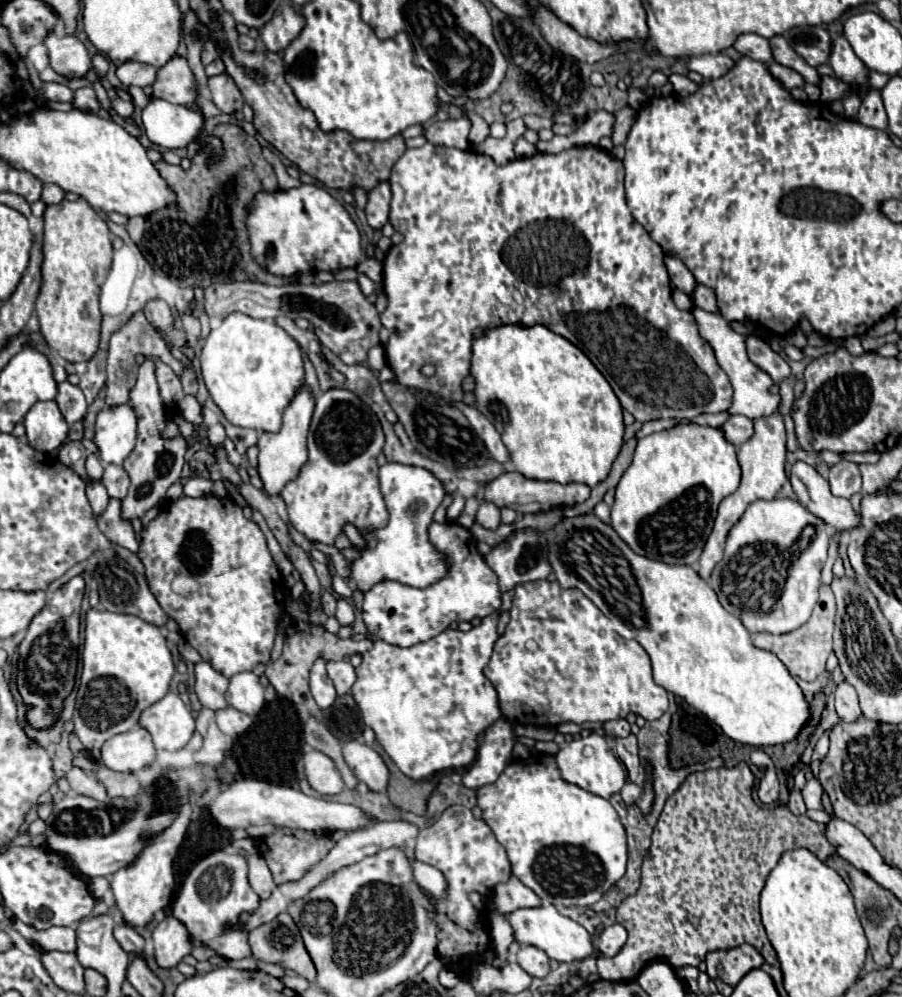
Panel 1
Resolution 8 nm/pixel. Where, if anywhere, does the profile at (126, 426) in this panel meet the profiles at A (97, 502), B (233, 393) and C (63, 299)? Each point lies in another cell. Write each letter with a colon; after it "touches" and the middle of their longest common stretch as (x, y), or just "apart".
A: apart
B: apart
C: apart

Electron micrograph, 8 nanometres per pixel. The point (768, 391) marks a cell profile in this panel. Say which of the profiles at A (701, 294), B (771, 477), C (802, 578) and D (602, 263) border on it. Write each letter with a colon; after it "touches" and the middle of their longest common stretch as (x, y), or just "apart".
A: touches (706, 310)
B: touches (766, 416)
C: apart
D: touches (715, 357)

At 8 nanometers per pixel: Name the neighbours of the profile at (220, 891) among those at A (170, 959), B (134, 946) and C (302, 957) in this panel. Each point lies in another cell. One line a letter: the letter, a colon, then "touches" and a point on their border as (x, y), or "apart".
A: touches (184, 926)
B: apart
C: touches (248, 944)

